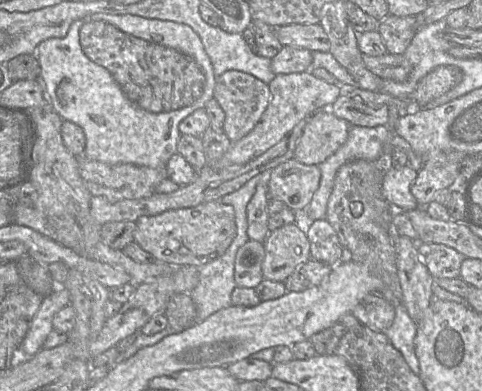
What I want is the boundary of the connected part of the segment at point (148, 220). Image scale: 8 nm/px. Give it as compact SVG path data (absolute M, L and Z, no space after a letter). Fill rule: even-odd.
M220 201L168 210L155 216L143 216L135 224L134 242L156 261L176 267L201 267L215 260L225 253L237 233L233 206Z

